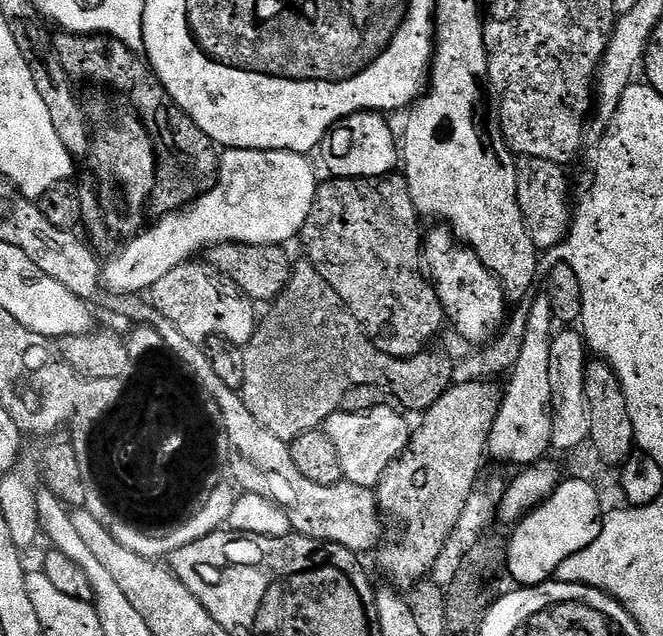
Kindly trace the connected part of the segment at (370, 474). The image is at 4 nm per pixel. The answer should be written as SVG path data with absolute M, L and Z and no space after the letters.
M375 408L362 414L341 410L324 421L322 430L338 450L338 459L342 462L342 474L347 483L375 489L386 466L390 466L390 462L394 462L403 454L408 440L412 437L413 429L410 424L408 428L407 418L409 419L403 411Z

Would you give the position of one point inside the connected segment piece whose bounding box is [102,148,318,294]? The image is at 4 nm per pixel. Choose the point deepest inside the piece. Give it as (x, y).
(259, 197)

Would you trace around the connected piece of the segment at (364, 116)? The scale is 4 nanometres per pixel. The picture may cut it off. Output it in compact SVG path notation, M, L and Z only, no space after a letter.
M355 112L352 116L345 116L339 124L332 127L332 131L324 137L318 152L324 155L324 164L331 175L345 180L362 180L370 176L386 176L398 164L398 136L387 124L385 117L378 112Z

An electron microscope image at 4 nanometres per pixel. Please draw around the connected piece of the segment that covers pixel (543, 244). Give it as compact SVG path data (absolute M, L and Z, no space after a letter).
M523 156L517 159L518 204L526 222L527 233L537 251L546 248L559 249L570 227L570 204L568 208L568 176L561 165L552 160Z

